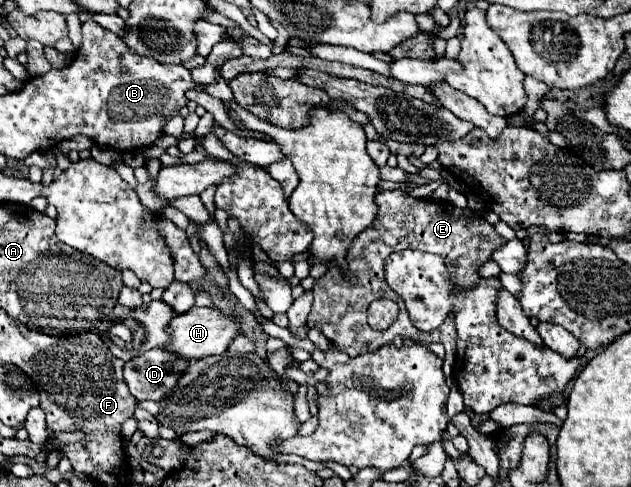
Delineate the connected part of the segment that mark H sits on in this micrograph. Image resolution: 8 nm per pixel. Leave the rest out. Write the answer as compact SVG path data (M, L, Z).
M193 306L189 312L185 312L185 316L175 316L169 324L169 332L171 332L171 344L167 346L167 350L187 356L187 358L205 358L205 356L213 356L213 354L223 354L227 352L229 344L233 342L233 338L241 336L241 328L235 316L225 314L219 308L197 308Z

